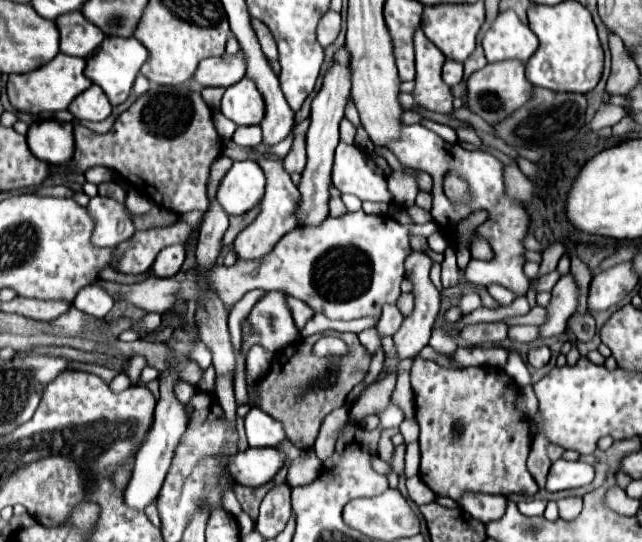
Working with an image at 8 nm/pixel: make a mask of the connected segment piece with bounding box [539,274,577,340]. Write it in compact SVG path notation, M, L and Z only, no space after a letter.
M571 274L563 276L555 288L553 298L547 306L547 320L539 326L539 338L555 338L561 336L567 328L567 320L575 314L577 308L577 286Z

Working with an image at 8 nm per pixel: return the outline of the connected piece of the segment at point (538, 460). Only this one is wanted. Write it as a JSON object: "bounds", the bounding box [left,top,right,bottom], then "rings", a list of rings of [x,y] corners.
{"bounds":[527,430,551,488],"rings":[[[539,430],[537,438],[531,446],[529,460],[527,460],[527,468],[529,468],[531,476],[535,478],[535,482],[539,484],[539,488],[545,486],[545,478],[547,478],[547,472],[549,472],[549,466],[551,466],[551,460],[547,458],[547,452],[545,452],[545,446],[547,446],[547,438]]]}

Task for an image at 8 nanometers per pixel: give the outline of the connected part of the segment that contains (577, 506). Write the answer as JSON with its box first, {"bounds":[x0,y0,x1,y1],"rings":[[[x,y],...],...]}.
{"bounds":[557,498,583,520],"rings":[[[561,498],[561,500],[557,500],[557,506],[559,506],[559,516],[561,518],[573,520],[583,510],[583,498]]]}

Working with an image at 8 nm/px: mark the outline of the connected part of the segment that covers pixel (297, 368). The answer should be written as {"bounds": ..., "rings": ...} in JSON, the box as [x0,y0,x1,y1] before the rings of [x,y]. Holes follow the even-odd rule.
{"bounds":[245,332,371,450],"rings":[[[325,332],[325,334],[313,334],[301,338],[295,344],[281,350],[273,358],[269,374],[255,386],[255,398],[247,396],[245,400],[247,406],[257,406],[263,412],[271,414],[275,420],[279,420],[287,432],[287,438],[301,450],[313,446],[325,416],[345,404],[347,394],[353,390],[353,386],[363,382],[371,364],[371,352],[361,346],[357,334],[337,334],[337,332]],[[325,334],[335,334],[343,338],[349,346],[349,356],[335,362],[317,360],[311,354],[311,348]],[[333,374],[335,374],[335,384],[333,384]]]}

